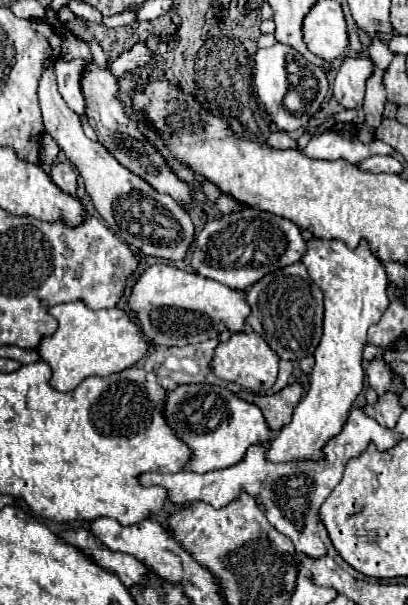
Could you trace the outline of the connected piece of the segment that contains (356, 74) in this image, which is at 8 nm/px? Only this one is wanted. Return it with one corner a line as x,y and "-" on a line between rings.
365,54
345,56
333,82
333,96
345,108
357,108
363,104
365,82
375,72
375,62

